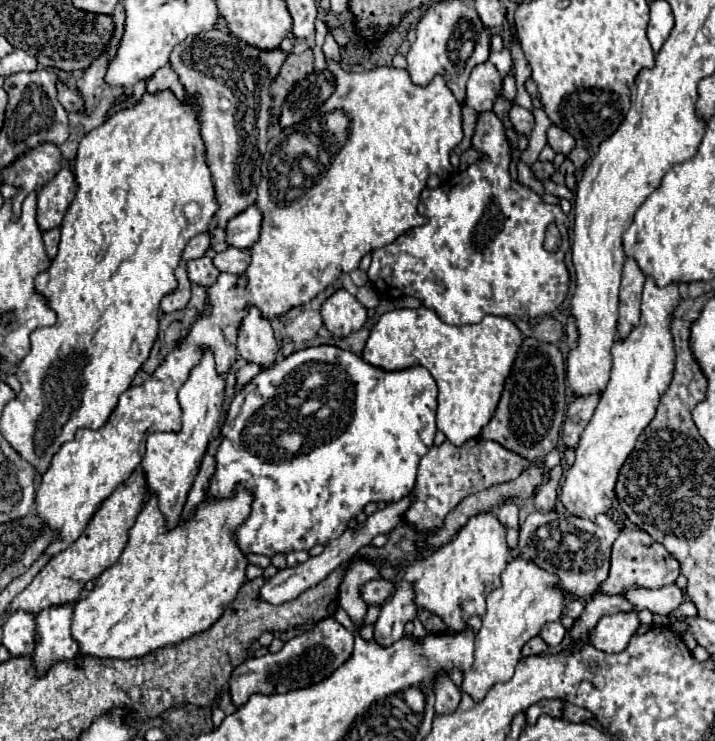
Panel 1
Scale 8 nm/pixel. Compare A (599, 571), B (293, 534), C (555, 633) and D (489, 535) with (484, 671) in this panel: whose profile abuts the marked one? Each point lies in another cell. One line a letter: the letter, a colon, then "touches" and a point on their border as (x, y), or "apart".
A: touches (546, 570)
B: apart
C: touches (545, 623)
D: touches (495, 588)

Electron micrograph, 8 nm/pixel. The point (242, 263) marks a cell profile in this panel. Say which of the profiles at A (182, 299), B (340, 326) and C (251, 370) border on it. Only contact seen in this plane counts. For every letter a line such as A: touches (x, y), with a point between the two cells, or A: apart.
A: apart
B: apart
C: apart

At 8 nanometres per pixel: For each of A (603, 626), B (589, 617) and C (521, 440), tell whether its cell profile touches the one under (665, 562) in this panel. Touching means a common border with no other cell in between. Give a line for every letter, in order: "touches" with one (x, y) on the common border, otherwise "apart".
A: apart
B: touches (609, 595)
C: apart

